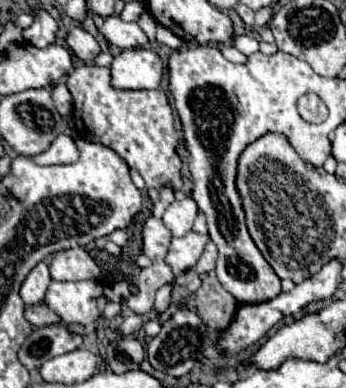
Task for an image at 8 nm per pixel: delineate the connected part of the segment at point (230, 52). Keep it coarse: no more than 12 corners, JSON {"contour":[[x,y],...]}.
{"contour":[[222,44],[222,56],[244,64],[246,56],[230,44]]}

